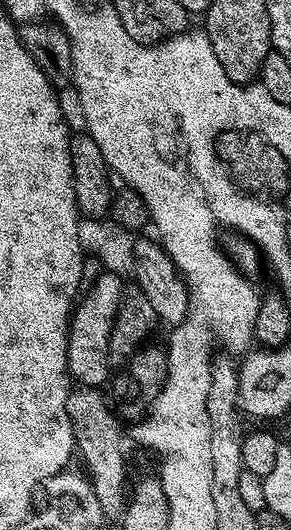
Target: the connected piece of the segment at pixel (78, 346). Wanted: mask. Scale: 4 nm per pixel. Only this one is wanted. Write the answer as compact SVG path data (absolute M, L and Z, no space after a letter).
M105 270L79 297L70 317L68 330L68 375L77 385L100 388L109 383L110 334L114 330L114 322L124 300L125 291L126 284L123 284L111 270Z

